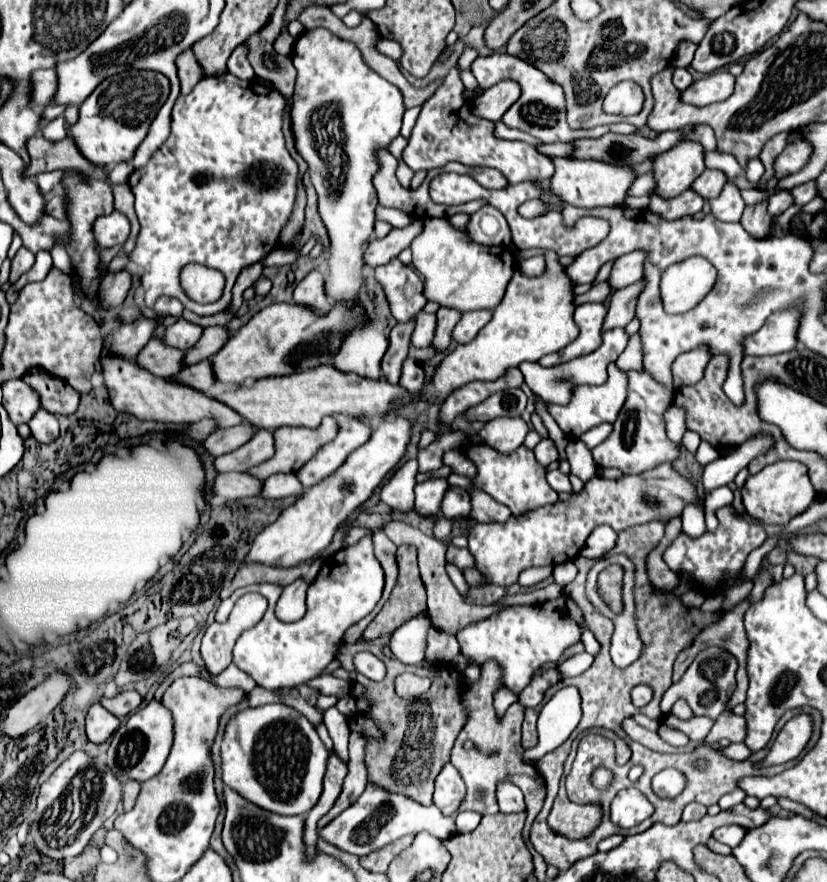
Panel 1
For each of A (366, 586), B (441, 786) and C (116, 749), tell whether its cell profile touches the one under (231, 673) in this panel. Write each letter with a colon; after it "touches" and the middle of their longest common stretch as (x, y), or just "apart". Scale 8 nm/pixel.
A: touches (245, 671)
B: apart
C: apart

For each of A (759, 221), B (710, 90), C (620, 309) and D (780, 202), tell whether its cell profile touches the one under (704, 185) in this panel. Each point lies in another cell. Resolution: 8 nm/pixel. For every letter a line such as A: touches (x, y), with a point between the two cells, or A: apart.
A: apart
B: apart
C: apart
D: apart

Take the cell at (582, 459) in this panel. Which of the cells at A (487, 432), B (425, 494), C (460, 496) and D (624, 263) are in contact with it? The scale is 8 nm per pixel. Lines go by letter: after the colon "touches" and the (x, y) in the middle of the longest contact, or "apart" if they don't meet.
A: apart
B: apart
C: apart
D: apart

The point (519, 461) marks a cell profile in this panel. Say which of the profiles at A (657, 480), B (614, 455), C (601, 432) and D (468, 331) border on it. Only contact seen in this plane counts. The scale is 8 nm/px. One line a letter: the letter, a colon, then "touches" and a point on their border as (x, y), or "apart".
A: touches (534, 508)
B: apart
C: apart
D: apart

